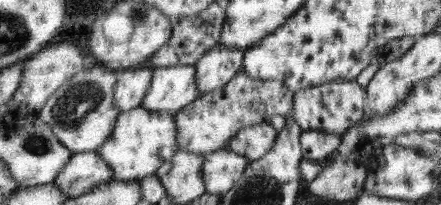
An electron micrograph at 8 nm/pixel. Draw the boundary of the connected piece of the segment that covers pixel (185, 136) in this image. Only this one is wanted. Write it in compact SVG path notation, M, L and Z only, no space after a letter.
M240 70L235 75L226 86L205 92L199 96L198 100L192 102L186 108L180 109L174 115L179 131L177 133L179 151L204 154L224 149L231 138L235 137L245 125L268 123L275 114L285 116L288 111L292 110L294 91L286 87L281 81L252 79L245 70Z

